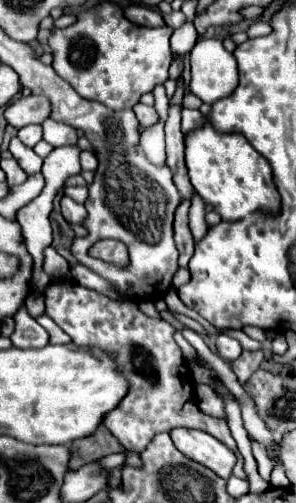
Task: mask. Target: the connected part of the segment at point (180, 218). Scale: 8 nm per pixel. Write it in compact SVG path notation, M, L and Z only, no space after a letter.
M183 200L181 208L177 208L175 212L175 244L179 248L179 266L181 268L187 268L191 256L193 256L193 246L195 246L195 240L193 240L193 234L189 230L189 218L187 218L187 212L189 212L189 202Z

